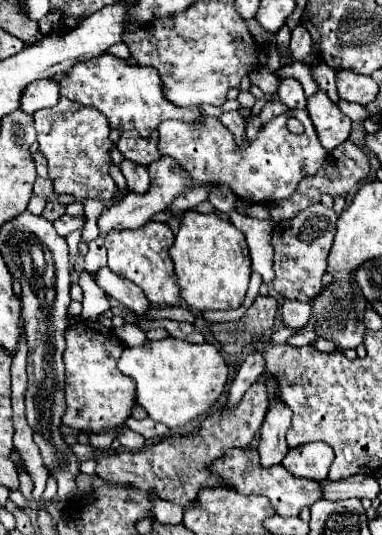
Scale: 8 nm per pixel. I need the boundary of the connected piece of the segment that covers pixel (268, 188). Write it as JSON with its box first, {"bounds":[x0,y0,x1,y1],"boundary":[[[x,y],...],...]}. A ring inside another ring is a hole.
{"bounds":[159,110,327,204],"boundary":[[[289,110],[287,114],[275,116],[273,120],[269,120],[267,124],[261,126],[261,130],[257,132],[257,138],[253,142],[247,142],[243,148],[237,148],[235,136],[221,124],[219,118],[213,116],[203,116],[199,118],[199,122],[183,122],[183,120],[167,120],[161,122],[159,128],[159,152],[161,156],[173,158],[197,184],[217,184],[217,186],[227,186],[239,200],[245,202],[253,202],[253,204],[269,204],[269,202],[279,202],[289,198],[297,184],[303,180],[303,176],[313,176],[317,174],[317,170],[321,168],[321,164],[325,162],[327,150],[323,150],[323,146],[319,144],[319,138],[315,134],[315,128],[309,120],[307,110]],[[295,116],[301,124],[303,124],[303,134],[293,134],[287,128],[287,118]]]}

